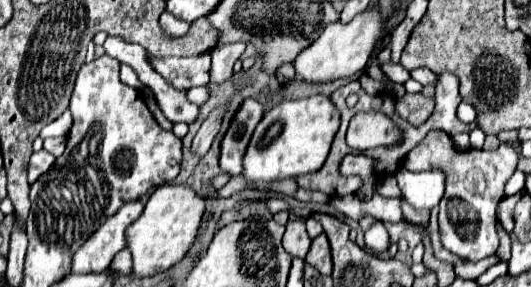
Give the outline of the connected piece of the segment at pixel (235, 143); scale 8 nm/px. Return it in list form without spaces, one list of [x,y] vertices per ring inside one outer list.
[[[245,99],[237,113],[233,115],[229,129],[221,141],[219,151],[219,167],[223,173],[239,175],[241,173],[241,157],[247,149],[253,129],[263,117],[263,105],[255,99]]]

